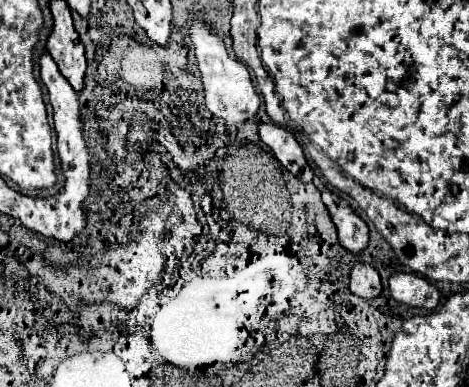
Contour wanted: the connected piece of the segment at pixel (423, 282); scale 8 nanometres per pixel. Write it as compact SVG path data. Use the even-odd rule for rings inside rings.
M395 273L389 279L389 293L395 301L409 307L435 309L439 305L439 291L427 279L415 273Z

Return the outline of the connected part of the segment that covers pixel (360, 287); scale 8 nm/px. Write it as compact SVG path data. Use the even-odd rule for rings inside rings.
M357 263L353 267L349 289L353 295L357 295L361 299L375 299L383 291L379 273L371 265L365 265L365 263Z

